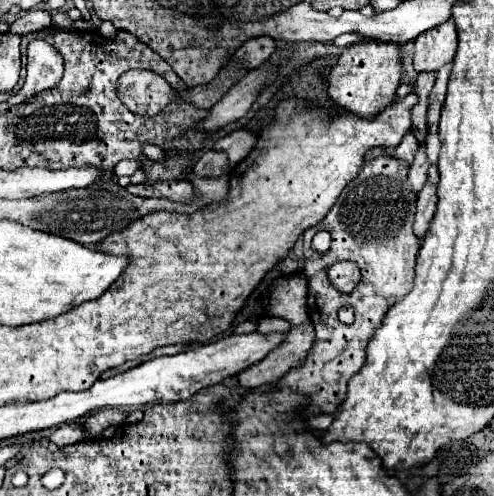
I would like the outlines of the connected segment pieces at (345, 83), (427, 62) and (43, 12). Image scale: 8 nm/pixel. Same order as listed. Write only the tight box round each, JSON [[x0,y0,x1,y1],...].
[[327,43,403,117],[415,21,457,71],[11,9,51,35]]

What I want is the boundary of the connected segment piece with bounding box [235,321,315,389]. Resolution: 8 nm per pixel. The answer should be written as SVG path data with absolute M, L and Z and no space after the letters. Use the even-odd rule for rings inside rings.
M307 321L303 325L293 325L287 333L287 341L271 351L261 363L255 363L247 371L239 373L235 381L243 389L255 389L259 385L273 385L277 383L287 371L293 367L301 367L309 349L315 343L315 329L313 323Z

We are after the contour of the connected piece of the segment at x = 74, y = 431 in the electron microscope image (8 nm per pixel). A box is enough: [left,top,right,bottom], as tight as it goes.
[49,423,95,447]

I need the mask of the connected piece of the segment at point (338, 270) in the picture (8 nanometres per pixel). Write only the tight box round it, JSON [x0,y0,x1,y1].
[331,261,359,293]

